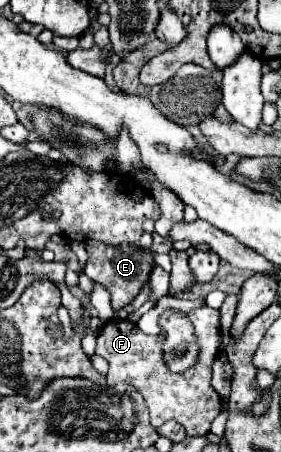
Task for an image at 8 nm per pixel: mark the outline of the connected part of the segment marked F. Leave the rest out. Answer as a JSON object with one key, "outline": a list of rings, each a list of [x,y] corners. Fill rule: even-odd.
{"outline":[[[203,304],[201,308],[189,310],[185,314],[195,328],[195,340],[199,344],[199,358],[197,362],[181,374],[169,370],[163,358],[163,336],[149,336],[143,334],[137,324],[129,320],[109,320],[97,334],[97,354],[109,362],[107,384],[113,386],[117,382],[129,382],[137,390],[143,392],[143,398],[151,412],[151,426],[161,428],[167,420],[177,420],[185,426],[187,436],[207,434],[211,422],[221,412],[221,396],[211,386],[211,366],[219,354],[219,340],[221,340],[221,312]]]}

